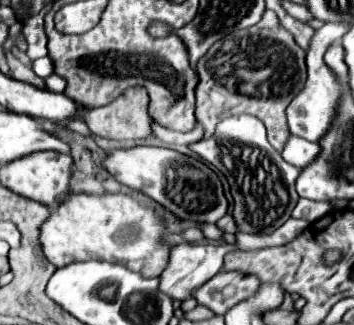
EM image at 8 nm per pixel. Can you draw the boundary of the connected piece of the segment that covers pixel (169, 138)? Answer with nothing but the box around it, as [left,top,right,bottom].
[152,122,202,144]

